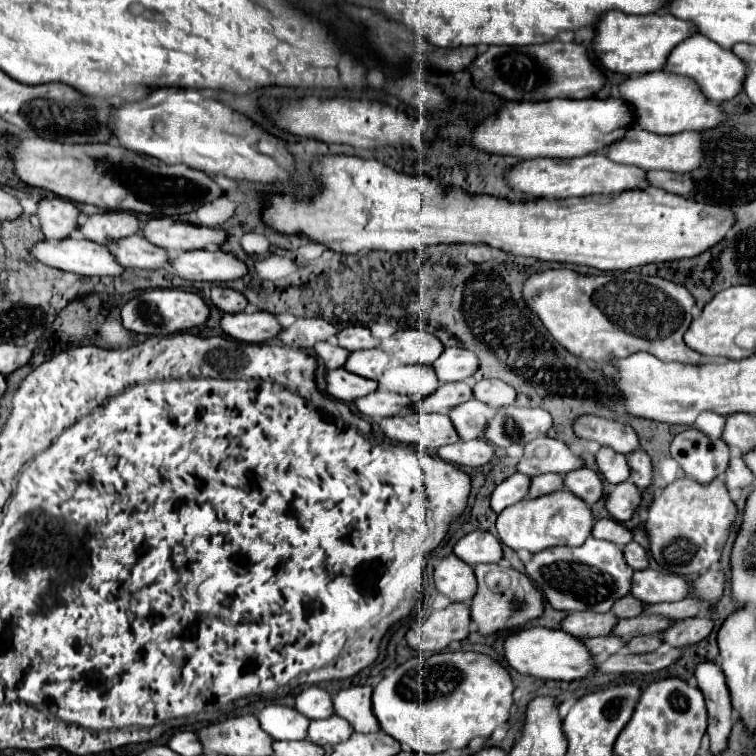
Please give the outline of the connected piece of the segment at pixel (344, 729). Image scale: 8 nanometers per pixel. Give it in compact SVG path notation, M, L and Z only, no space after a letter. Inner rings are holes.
M336 715L320 721L314 719L308 725L308 739L316 745L336 745L350 735L352 735L350 723L346 723L346 719L340 719Z

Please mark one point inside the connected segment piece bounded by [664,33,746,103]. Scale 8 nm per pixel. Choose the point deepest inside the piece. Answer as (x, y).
(719, 73)

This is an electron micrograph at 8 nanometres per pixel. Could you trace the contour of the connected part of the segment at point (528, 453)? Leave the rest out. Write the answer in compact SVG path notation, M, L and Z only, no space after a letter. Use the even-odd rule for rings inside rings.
M538 437L524 447L524 455L518 461L516 469L528 477L540 473L568 473L580 469L584 461L576 457L566 443L552 437Z

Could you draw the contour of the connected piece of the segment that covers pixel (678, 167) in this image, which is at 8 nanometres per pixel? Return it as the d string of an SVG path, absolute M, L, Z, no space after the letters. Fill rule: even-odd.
M630 127L618 143L612 143L602 153L614 163L636 165L644 171L664 169L664 171L674 171L674 173L688 173L688 171L696 169L702 159L700 137L696 131L684 131L680 135L656 135L656 133L644 131L640 127Z

